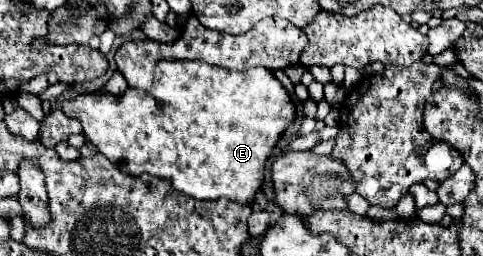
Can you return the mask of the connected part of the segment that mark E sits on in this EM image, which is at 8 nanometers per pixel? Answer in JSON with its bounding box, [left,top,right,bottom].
[63,61,297,205]

